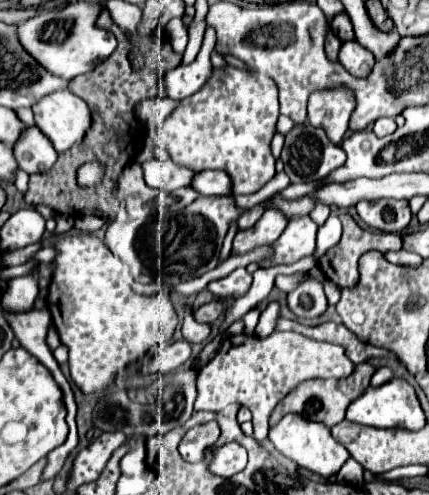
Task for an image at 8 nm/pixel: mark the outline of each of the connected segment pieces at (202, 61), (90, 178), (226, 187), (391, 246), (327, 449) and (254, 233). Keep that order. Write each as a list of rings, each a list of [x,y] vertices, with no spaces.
[[[208,26],[206,34],[204,34],[202,50],[196,56],[196,60],[192,64],[180,64],[176,68],[170,68],[160,76],[162,94],[172,100],[182,100],[182,98],[198,92],[198,88],[202,88],[204,80],[212,72],[210,52],[214,48],[216,48],[216,32],[212,32],[212,28]]]
[[[84,164],[78,170],[78,182],[82,186],[94,186],[102,180],[102,166],[100,164]]]
[[[204,170],[194,176],[192,188],[206,196],[232,195],[232,180],[224,170]]]
[[[340,214],[340,222],[342,222],[342,238],[334,248],[326,252],[326,256],[336,276],[336,284],[342,289],[358,284],[360,280],[358,260],[362,254],[370,250],[388,252],[402,248],[400,234],[364,230],[354,222],[350,214]]]
[[[286,414],[276,426],[272,426],[270,432],[268,432],[268,440],[274,444],[274,448],[280,454],[284,454],[286,458],[294,460],[302,468],[314,470],[316,474],[320,474],[324,478],[336,474],[342,468],[342,464],[350,458],[346,448],[342,448],[342,444],[338,444],[332,438],[328,426],[324,426],[322,422],[306,420],[306,418],[298,416],[298,414]]]
[[[266,208],[262,218],[252,228],[236,234],[232,254],[244,254],[256,246],[272,244],[284,232],[286,224],[288,216],[284,212],[280,212],[278,208]]]

